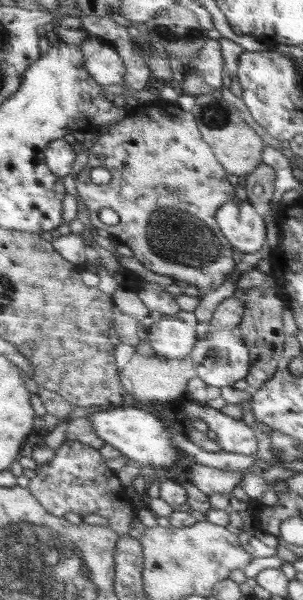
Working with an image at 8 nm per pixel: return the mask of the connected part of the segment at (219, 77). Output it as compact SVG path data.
M209 40L209 43L203 50L197 54L197 58L191 61L186 68L193 67L199 75L205 78L207 84L215 89L221 90L225 87L225 54L223 54L223 46L219 40Z

